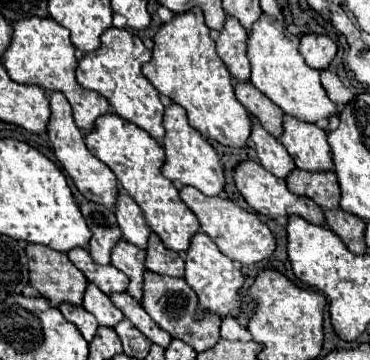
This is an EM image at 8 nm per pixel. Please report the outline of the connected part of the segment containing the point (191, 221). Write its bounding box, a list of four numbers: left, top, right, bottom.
[84,112,198,252]

